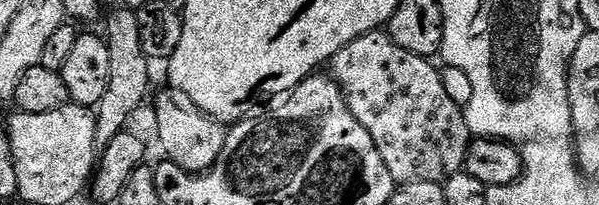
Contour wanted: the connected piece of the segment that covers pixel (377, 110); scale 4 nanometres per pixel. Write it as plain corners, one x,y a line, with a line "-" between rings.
375,31
360,35
360,39
341,49
328,65
332,79
342,88
352,115
356,115
364,131
372,135
372,143
376,143
376,151
380,151
380,159
384,159
384,167
388,167
392,179
399,186
445,183
452,175
463,172
466,164
466,152
472,140
466,115
463,106
452,103
444,88
439,66
434,64
433,60
404,51
404,47
390,38
389,32

